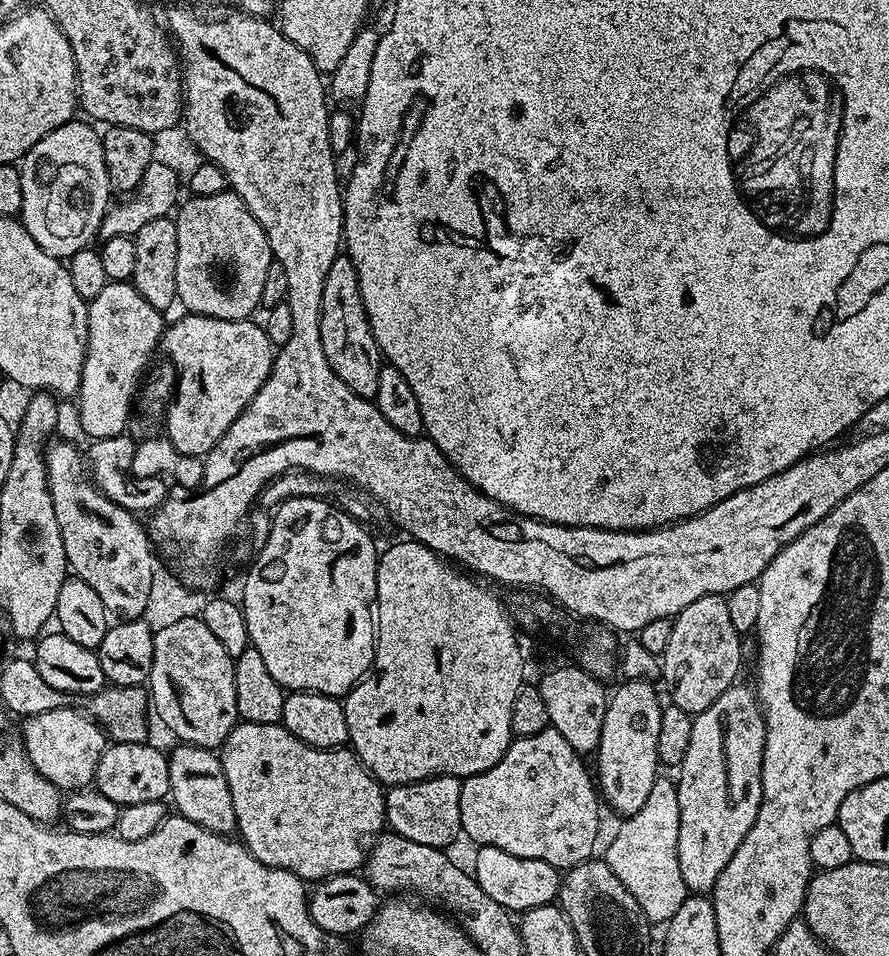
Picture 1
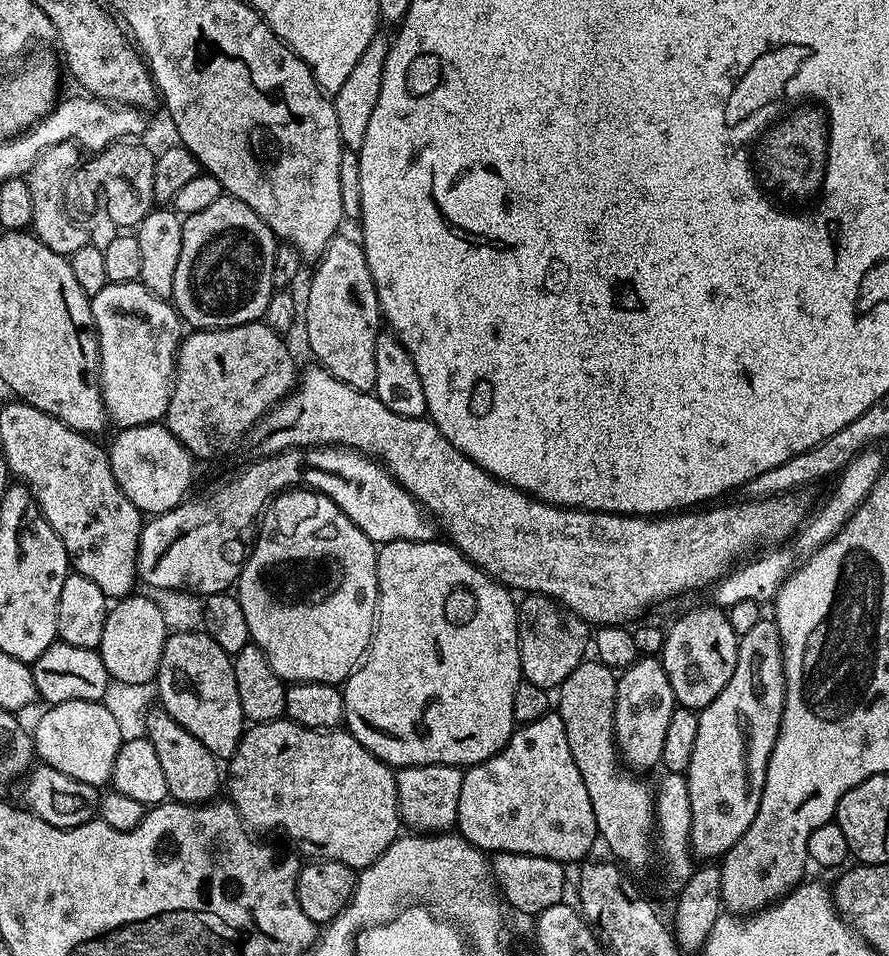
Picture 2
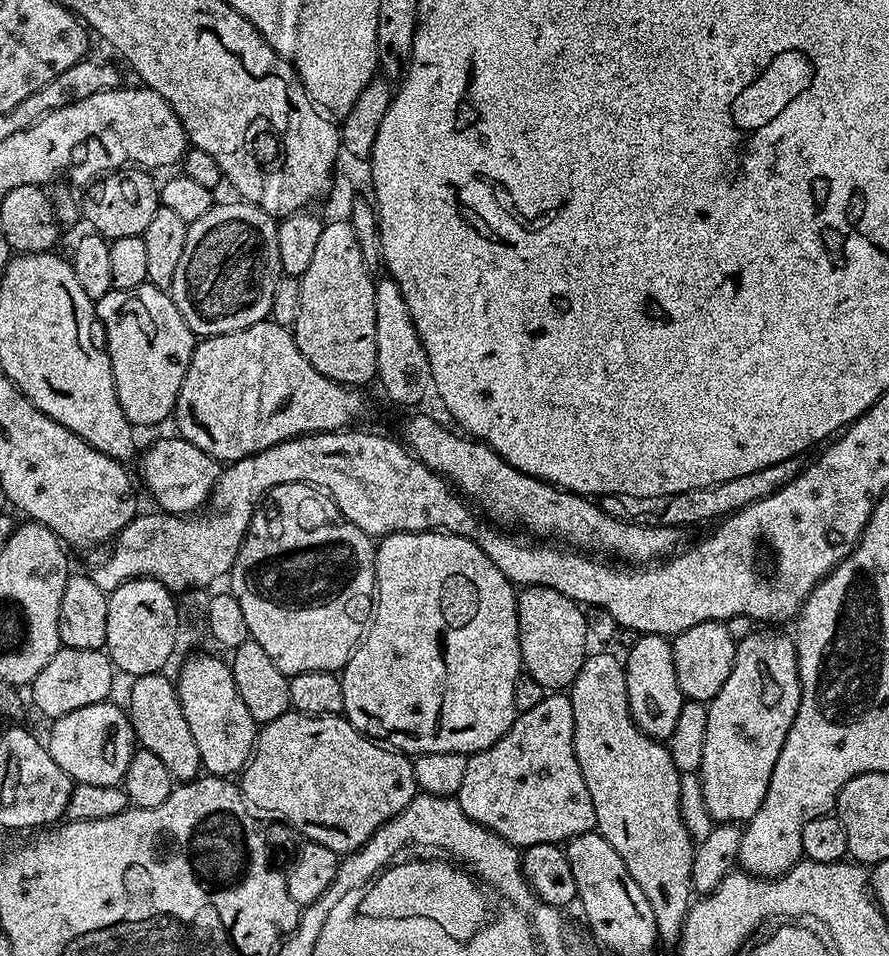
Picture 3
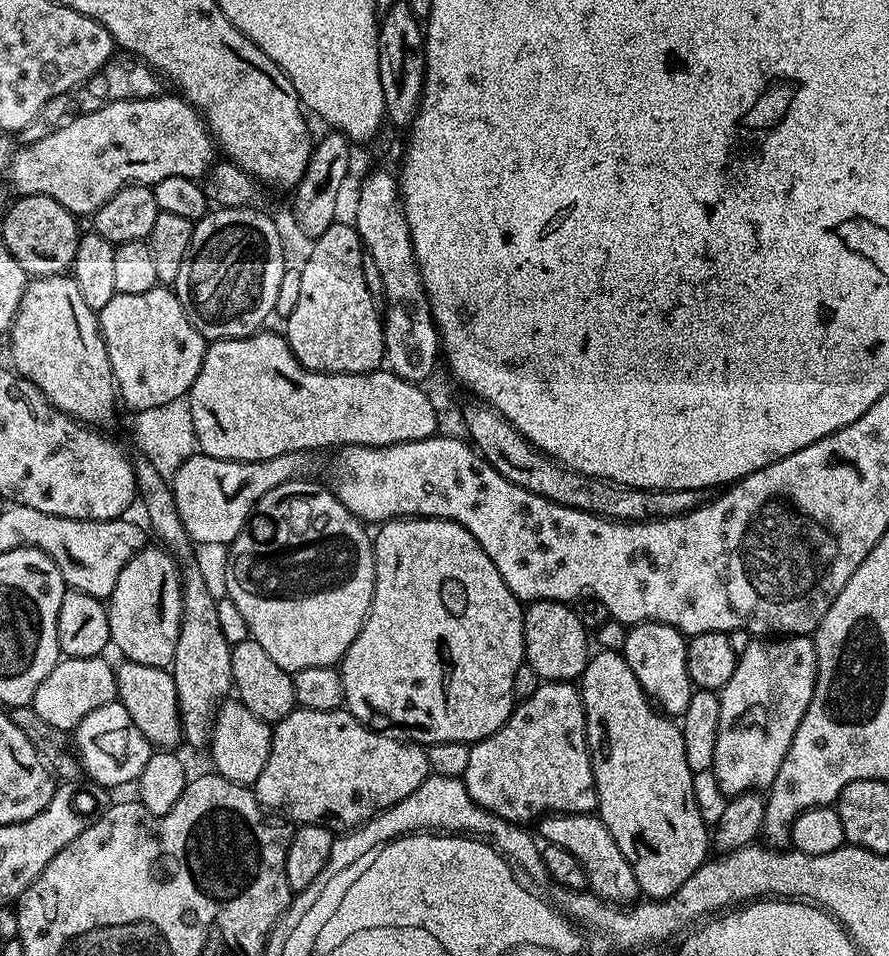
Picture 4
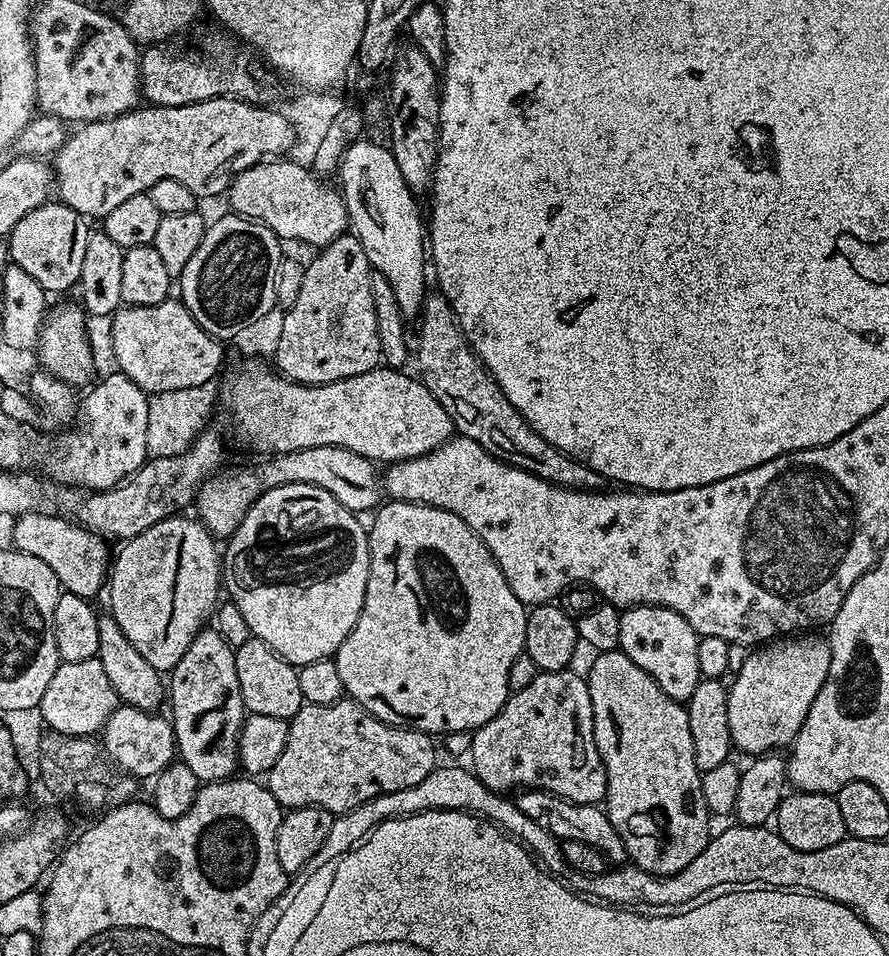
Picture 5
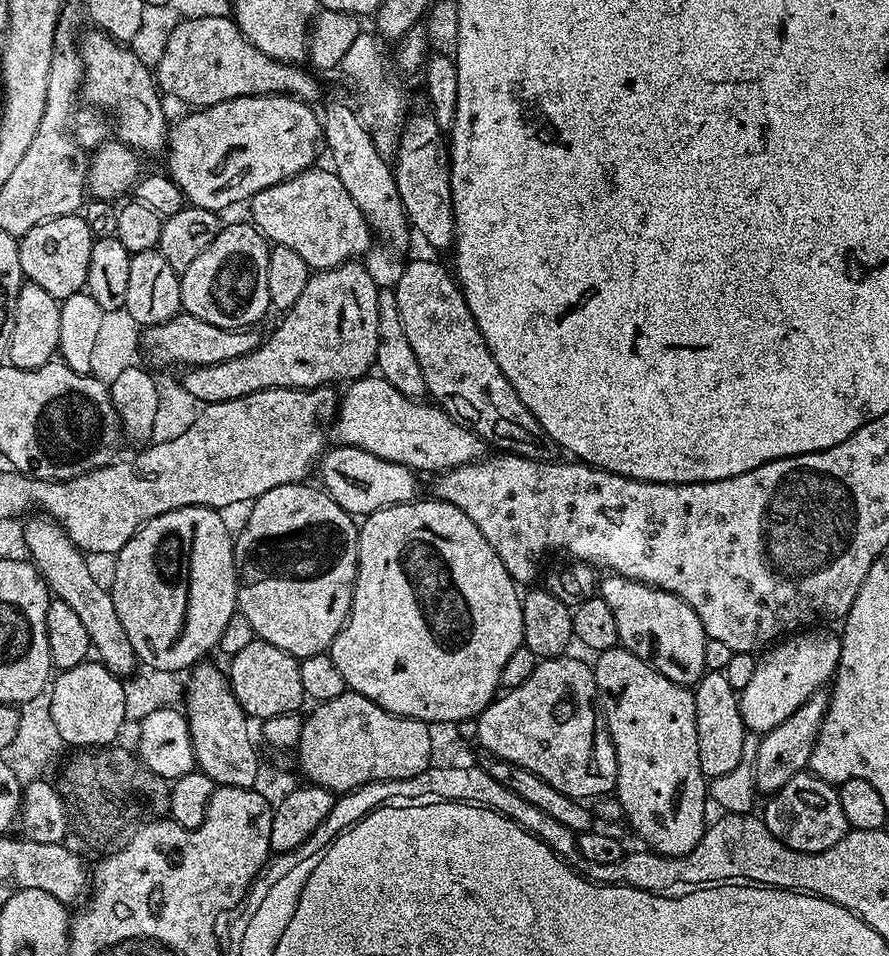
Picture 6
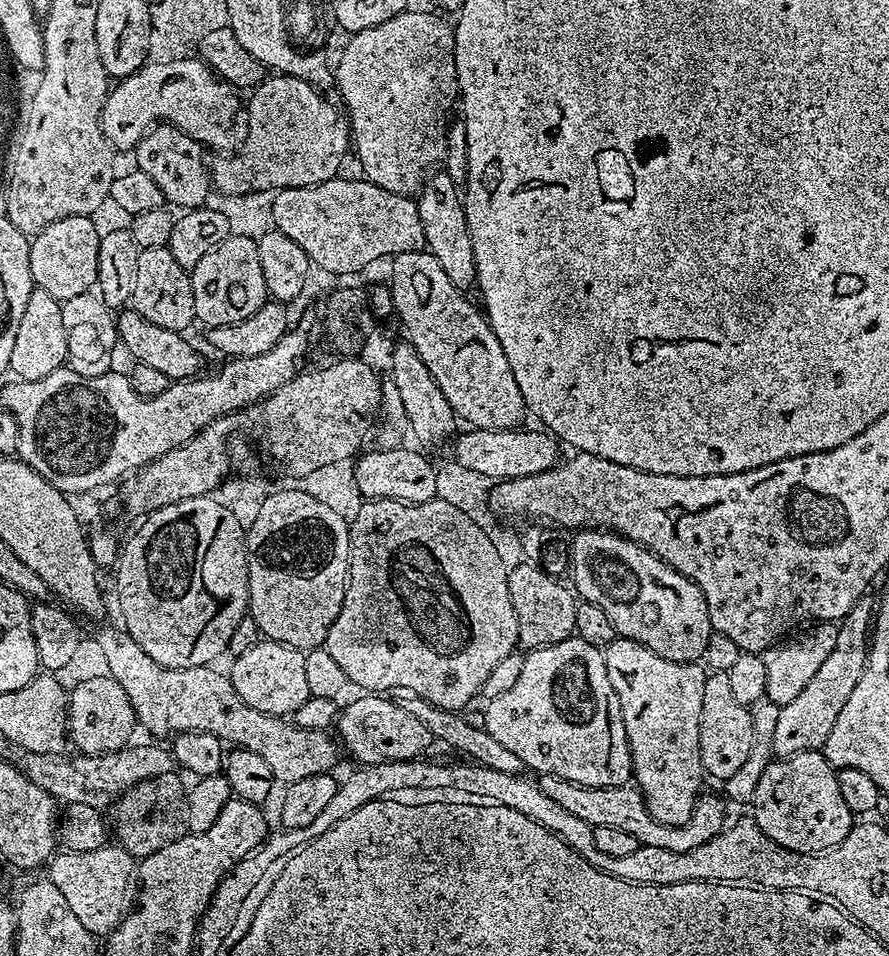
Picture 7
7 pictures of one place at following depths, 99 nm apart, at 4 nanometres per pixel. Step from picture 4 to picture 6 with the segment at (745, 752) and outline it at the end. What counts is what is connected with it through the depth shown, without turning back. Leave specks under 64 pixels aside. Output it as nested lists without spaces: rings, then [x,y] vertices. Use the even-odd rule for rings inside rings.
[[[816,626],[811,630],[797,631],[779,642],[773,643],[757,659],[754,675],[747,683],[746,690],[742,690],[738,694],[742,722],[749,733],[763,734],[774,730],[774,726],[786,722],[786,718],[790,718],[790,714],[794,714],[794,710],[798,710],[798,706],[802,706],[802,702],[806,702],[806,698],[810,698],[810,694],[821,691],[835,677],[836,667],[840,661],[840,638],[835,631],[827,632],[824,628],[827,627]]]

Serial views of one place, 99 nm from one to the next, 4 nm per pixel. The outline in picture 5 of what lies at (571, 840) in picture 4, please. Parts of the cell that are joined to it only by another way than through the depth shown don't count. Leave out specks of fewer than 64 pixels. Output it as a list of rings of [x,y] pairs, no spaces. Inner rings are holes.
[[[526,788],[517,791],[514,796],[514,803],[518,806],[518,810],[522,810],[522,814],[526,814],[526,818],[537,820],[557,840],[586,842],[586,846],[599,848],[607,858],[609,865],[620,866],[625,863],[626,853],[622,838],[618,838],[618,830],[614,830],[608,813],[600,804],[570,802],[549,792],[542,792],[538,788]]]

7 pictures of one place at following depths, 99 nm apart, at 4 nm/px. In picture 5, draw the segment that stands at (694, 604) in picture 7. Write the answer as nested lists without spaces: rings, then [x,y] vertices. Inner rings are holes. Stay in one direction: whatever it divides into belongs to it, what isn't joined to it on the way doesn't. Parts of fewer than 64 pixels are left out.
[[[637,604],[634,608],[623,609],[618,638],[619,651],[626,653],[634,666],[642,666],[642,670],[646,670],[670,698],[686,702],[690,694],[694,694],[694,686],[698,686],[702,678],[698,670],[700,637],[682,614],[653,604]]]

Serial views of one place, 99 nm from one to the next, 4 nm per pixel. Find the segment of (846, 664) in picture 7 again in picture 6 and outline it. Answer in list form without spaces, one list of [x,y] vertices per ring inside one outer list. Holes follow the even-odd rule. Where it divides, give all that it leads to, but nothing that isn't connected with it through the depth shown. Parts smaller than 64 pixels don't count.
[[[824,690],[810,694],[810,698],[806,698],[806,702],[802,702],[802,706],[798,706],[798,710],[794,710],[794,714],[786,718],[786,722],[760,736],[754,758],[754,782],[761,797],[773,796],[775,792],[782,790],[782,786],[786,786],[786,782],[790,782],[790,778],[808,768],[818,730],[828,709],[828,698],[829,693]]]

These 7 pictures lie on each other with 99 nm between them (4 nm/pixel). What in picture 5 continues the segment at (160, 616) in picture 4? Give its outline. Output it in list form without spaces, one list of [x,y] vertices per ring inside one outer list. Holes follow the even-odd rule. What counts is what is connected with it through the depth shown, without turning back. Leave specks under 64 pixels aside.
[[[177,514],[166,518],[162,522],[158,522],[154,526],[150,526],[150,530],[142,530],[142,534],[138,534],[132,540],[123,541],[119,545],[120,553],[115,553],[114,559],[110,564],[110,579],[106,584],[106,596],[108,592],[108,604],[110,607],[110,615],[118,622],[118,626],[122,626],[122,634],[126,634],[126,638],[130,638],[130,643],[134,645],[134,650],[138,650],[138,654],[142,654],[142,658],[146,658],[146,662],[150,662],[150,666],[154,666],[162,674],[168,674],[186,653],[186,648],[190,646],[194,638],[201,629],[209,623],[210,617],[215,613],[218,607],[218,601],[222,596],[222,556],[216,552],[217,541],[211,532],[200,523],[199,519],[188,517],[188,514]]]

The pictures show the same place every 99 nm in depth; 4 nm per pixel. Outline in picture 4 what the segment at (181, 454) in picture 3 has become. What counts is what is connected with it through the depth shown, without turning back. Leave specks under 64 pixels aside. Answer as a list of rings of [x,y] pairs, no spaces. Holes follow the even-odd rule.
[[[291,452],[278,454],[278,458],[249,462],[247,460],[223,460],[203,454],[186,457],[178,466],[170,483],[176,496],[178,514],[185,524],[186,533],[196,546],[202,544],[231,545],[233,538],[252,517],[257,502],[274,486],[282,486],[288,480],[308,478],[320,468],[316,452]]]

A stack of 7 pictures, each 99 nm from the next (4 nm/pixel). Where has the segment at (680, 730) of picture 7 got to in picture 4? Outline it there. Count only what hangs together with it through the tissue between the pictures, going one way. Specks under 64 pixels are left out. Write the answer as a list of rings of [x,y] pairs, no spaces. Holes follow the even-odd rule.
[[[597,651],[579,676],[578,687],[596,787],[596,812],[606,830],[610,830],[610,838],[618,842],[618,850],[626,854],[626,862],[630,862],[630,870],[634,870],[641,893],[649,900],[665,900],[710,856],[710,828],[704,823],[694,798],[694,773],[686,762],[686,742],[679,723],[654,707],[642,686],[638,686],[634,670],[630,670],[619,652]]]

